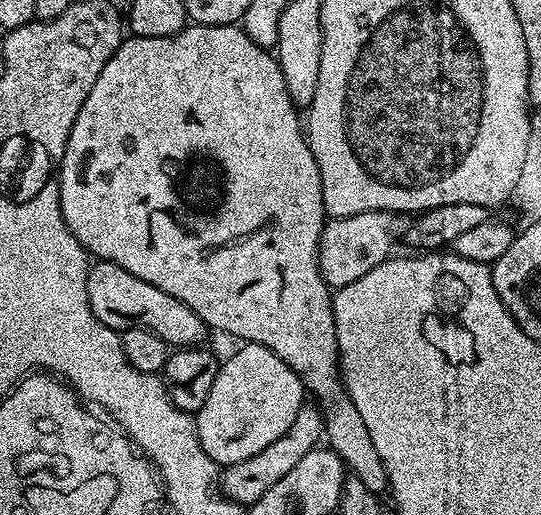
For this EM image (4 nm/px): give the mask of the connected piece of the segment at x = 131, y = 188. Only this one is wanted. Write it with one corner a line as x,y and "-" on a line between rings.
191,23
168,38
131,35
123,39
116,54
108,58
108,66
100,70
96,86
92,86
88,98
84,98
84,106
80,106
80,114
76,114
76,122
68,134
68,146
58,165
56,183
64,222
91,257
111,260
116,266
128,270
128,274
144,278
144,282
156,286
156,290
172,294
172,298
191,308
206,323
207,329
214,331
215,328
218,332
239,336
239,341
272,350
276,358
283,360
302,379
303,389
319,400
317,403
323,408
325,421
325,443
343,460
349,475
360,478
360,482
373,492
382,494
389,489
388,470
384,470
384,462
380,462
380,454
368,435
368,426
364,426
364,418
360,418
360,410
356,410
340,375
332,289
326,284
318,265
318,243
328,221
320,170
310,149
310,141
306,139
299,109
294,107
288,86
284,86
284,74
273,51
256,46
238,24

